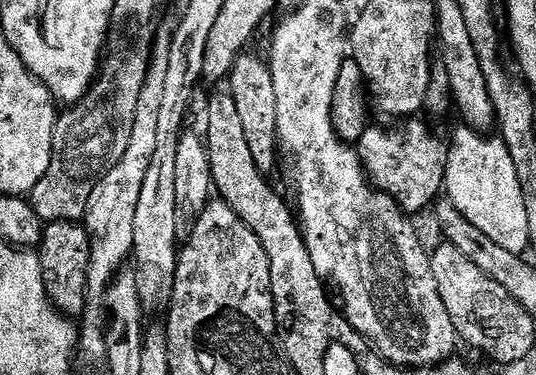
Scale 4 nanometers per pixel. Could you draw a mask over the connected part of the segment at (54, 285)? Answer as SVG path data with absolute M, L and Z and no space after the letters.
M50 224L40 250L45 291L66 317L84 316L89 305L89 270L93 264L93 239L80 224Z

